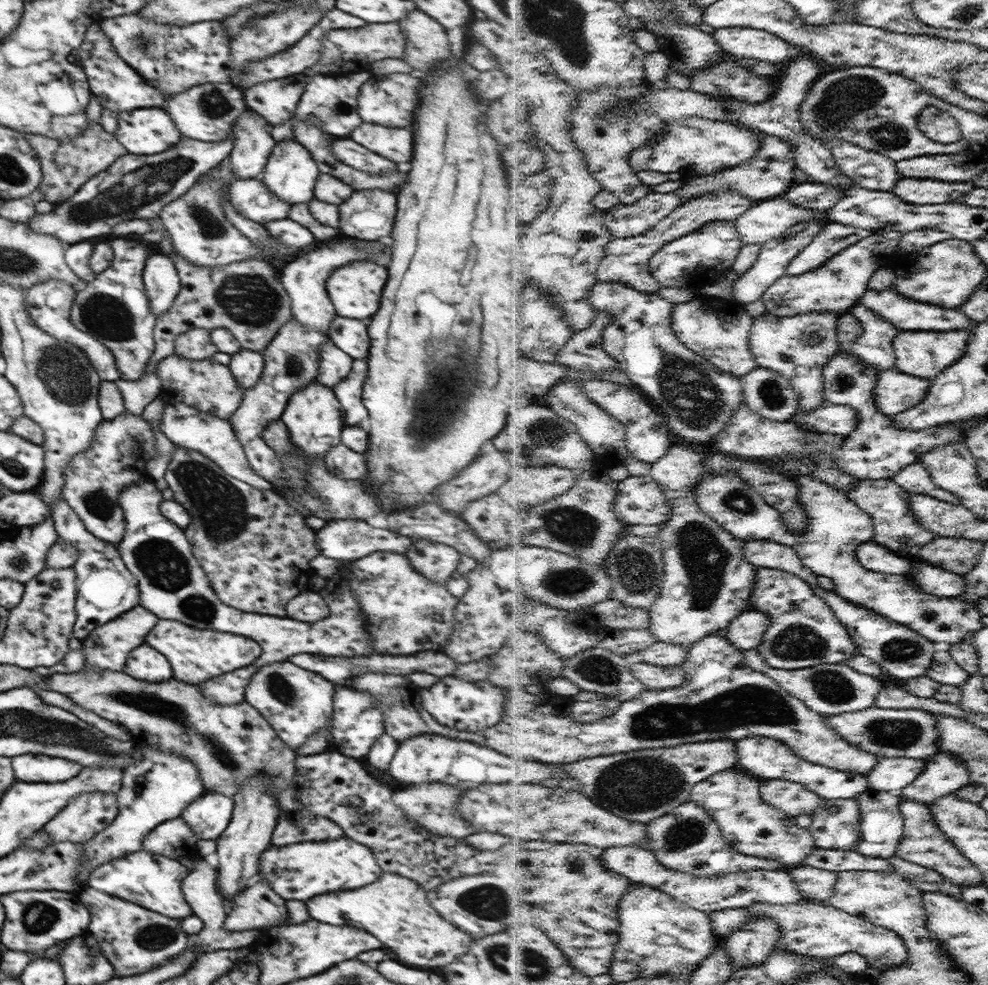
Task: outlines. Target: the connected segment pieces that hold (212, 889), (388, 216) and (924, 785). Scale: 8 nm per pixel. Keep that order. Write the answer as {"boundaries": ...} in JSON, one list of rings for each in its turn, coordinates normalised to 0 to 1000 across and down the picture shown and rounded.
{"boundaries":[[[[206,871],[197,875],[197,880],[191,884],[188,893],[184,895],[184,906],[188,916],[194,921],[196,929],[203,932],[206,942],[198,949],[192,952],[192,962],[196,966],[206,968],[219,964],[236,964],[245,963],[246,961],[256,960],[259,956],[258,948],[241,947],[226,942],[229,932],[229,920],[227,920],[228,912],[225,910],[224,904],[220,896],[220,883],[206,873]]],[[[381,191],[359,193],[344,207],[344,234],[350,242],[382,245],[396,240],[401,218],[401,196]]],[[[950,763],[940,771],[937,782],[913,807],[940,817],[984,795],[980,778],[965,765]]]]}

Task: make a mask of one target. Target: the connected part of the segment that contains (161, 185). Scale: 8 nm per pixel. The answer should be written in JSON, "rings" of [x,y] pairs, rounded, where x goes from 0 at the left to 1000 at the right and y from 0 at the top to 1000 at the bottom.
{"rings":[[[236,130],[229,143],[204,144],[184,139],[163,155],[141,157],[129,154],[107,173],[91,181],[75,199],[57,207],[51,215],[34,216],[27,229],[70,250],[97,240],[112,240],[114,229],[127,223],[160,220],[167,207],[188,197],[200,181],[232,160],[237,143]]]}

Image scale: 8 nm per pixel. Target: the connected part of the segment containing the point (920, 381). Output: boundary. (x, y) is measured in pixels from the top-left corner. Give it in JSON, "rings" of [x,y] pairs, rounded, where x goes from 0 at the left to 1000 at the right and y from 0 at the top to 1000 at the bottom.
{"rings":[[[910,374],[895,376],[886,403],[897,420],[908,423],[916,416],[932,411],[940,402],[944,387],[927,380],[917,380],[917,377]]]}

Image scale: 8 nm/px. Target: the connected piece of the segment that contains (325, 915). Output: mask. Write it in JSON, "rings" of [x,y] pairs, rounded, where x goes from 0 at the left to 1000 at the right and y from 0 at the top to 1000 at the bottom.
{"rings":[[[387,886],[381,895],[360,904],[346,904],[336,908],[324,908],[310,916],[312,926],[318,934],[344,940],[358,940],[379,948],[391,962],[397,962],[403,975],[417,981],[451,981],[472,969],[478,950],[455,940],[445,928],[441,928],[433,914],[431,905],[414,891],[399,886]]]}

